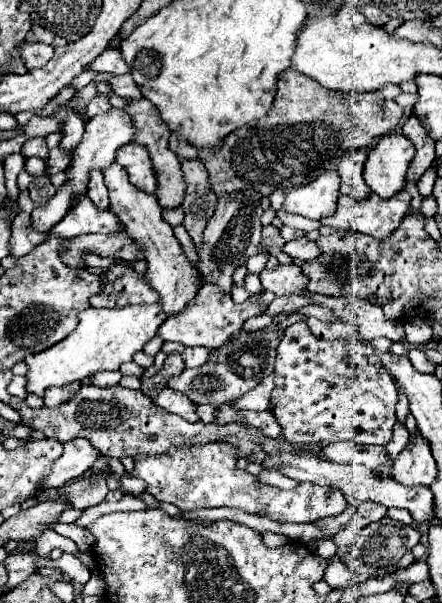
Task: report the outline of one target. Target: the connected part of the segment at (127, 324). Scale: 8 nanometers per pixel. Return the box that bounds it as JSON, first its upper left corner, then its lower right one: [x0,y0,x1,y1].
[26,304,166,396]

